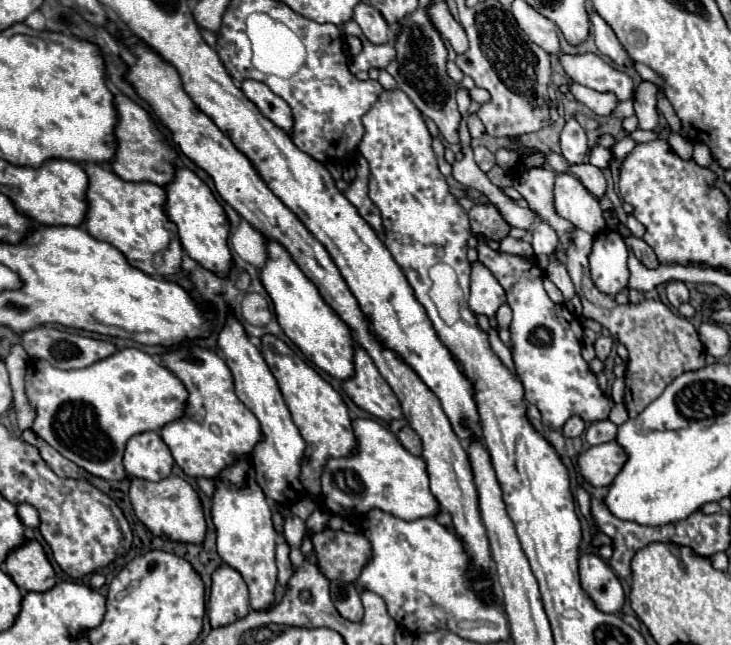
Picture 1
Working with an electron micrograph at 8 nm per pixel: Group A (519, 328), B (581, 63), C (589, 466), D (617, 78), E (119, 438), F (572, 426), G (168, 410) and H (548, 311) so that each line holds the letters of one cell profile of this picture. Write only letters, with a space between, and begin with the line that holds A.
A H
B D
C
E G
F

